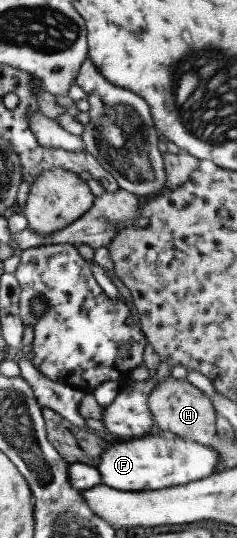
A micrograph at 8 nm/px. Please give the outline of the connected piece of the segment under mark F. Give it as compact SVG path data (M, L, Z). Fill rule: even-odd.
M162 432L160 435L146 434L109 443L102 451L96 469L103 485L124 492L158 490L186 484L220 471L218 453L212 445L202 445L168 432Z

